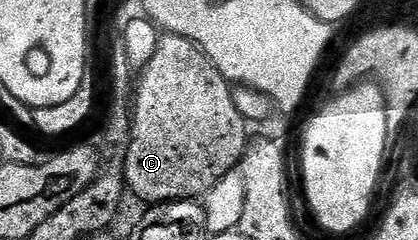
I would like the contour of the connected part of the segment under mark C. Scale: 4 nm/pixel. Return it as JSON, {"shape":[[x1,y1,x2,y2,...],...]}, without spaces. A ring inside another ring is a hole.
{"shape":[[166,35,155,44,154,54,150,56,148,62,141,70,142,82,140,80,136,85,136,96,132,101,133,125,130,127,129,144,125,146,126,165,124,164,124,180,127,190,131,194,135,193,140,200,145,203,161,203,163,201,188,201,191,199,201,198,213,185,221,179,226,173,231,172,241,162,243,155,246,154,246,146,248,144,248,136,246,137,246,128,248,122,242,117,240,111,236,107,236,99,234,98,234,89,231,82,226,80,224,75,215,67,212,61,206,56,205,52,193,41,187,37,176,37]]}

